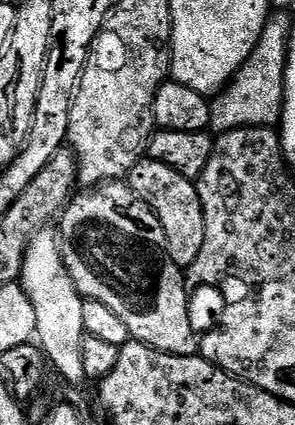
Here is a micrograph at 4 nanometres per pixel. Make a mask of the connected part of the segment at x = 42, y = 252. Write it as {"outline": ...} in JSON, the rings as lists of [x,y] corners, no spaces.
{"outline":[[[46,228],[32,238],[23,260],[23,272],[20,277],[23,287],[35,308],[37,341],[47,355],[51,367],[74,386],[87,381],[84,370],[83,342],[86,337],[82,324],[82,308],[85,301],[78,294],[76,285],[61,256],[57,233]]]}

